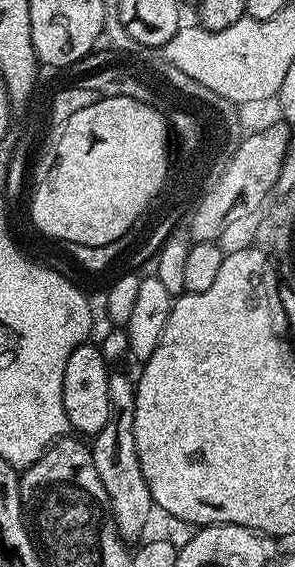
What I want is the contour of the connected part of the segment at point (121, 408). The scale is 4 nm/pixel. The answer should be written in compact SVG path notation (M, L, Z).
M111 373L108 380L108 424L98 434L93 435L92 449L96 472L100 472L100 484L110 501L112 521L119 535L131 540L146 526L150 518L152 503L144 472L140 472L140 456L136 456L134 439L134 413L136 412L136 382L126 374Z

